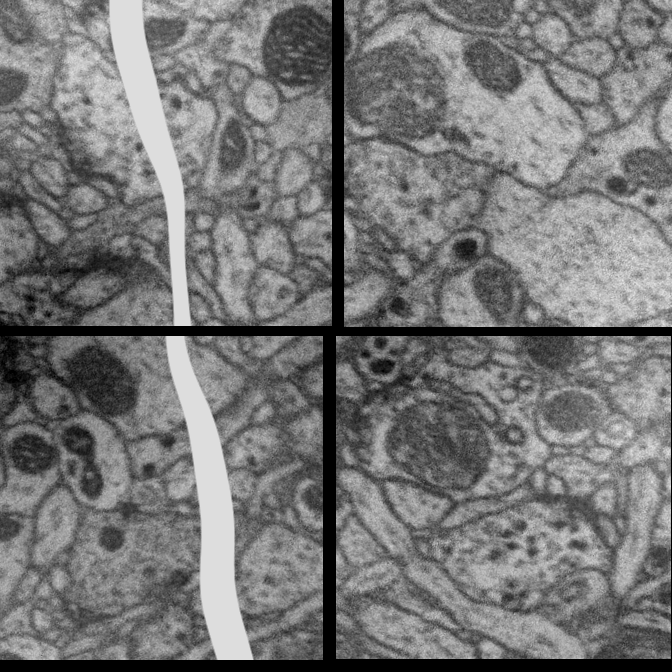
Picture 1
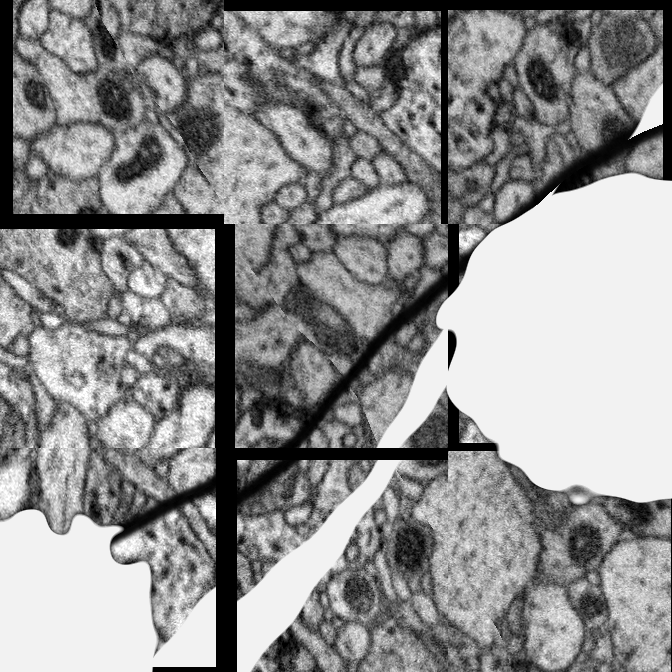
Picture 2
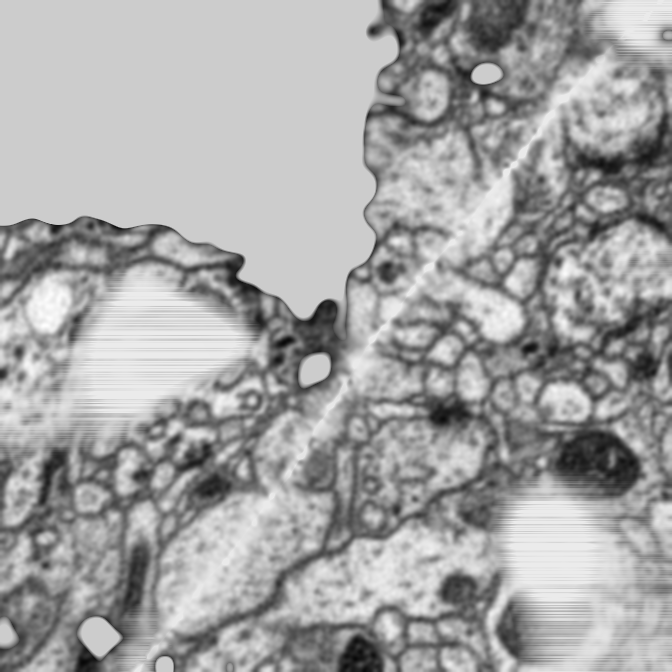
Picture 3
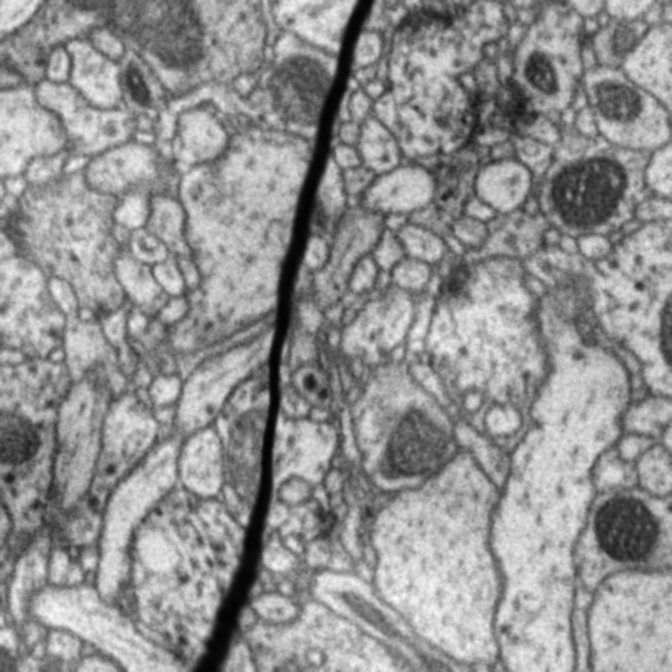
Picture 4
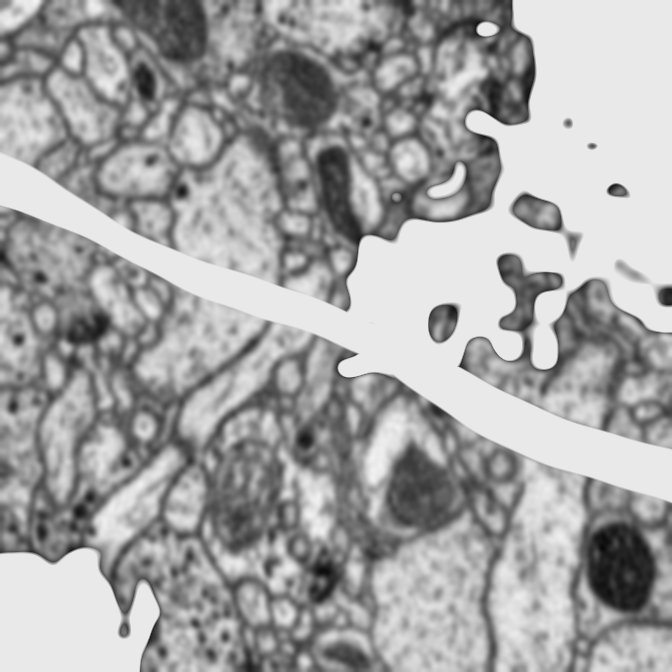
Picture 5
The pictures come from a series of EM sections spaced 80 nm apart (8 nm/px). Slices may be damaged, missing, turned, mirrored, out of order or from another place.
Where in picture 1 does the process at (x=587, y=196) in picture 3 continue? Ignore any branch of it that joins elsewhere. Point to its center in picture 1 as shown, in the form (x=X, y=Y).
(x=48, y=172)

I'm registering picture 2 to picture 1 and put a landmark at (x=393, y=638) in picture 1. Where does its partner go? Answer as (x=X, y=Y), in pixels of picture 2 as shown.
(x=49, y=477)

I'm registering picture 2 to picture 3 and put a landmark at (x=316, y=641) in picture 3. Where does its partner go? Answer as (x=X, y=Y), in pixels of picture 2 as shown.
(x=588, y=536)

